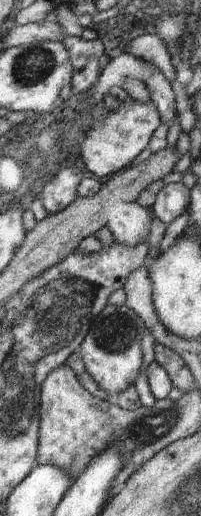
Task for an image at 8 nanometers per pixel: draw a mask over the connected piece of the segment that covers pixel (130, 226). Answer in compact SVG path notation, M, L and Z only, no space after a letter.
M138 202L123 203L109 212L106 227L120 245L134 247L150 237L152 216Z

